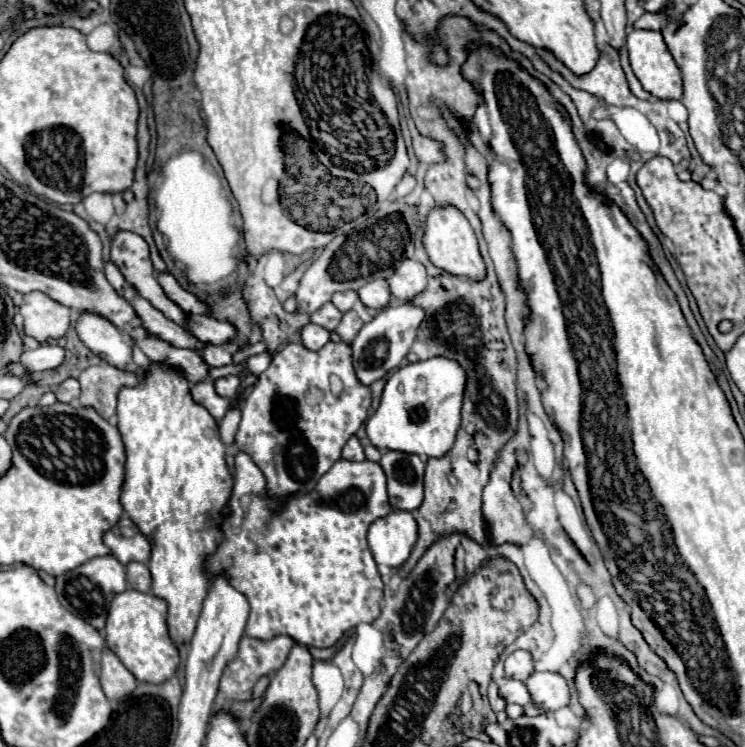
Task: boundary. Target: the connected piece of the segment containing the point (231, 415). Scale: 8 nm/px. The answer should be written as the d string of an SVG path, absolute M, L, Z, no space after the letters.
M234 403L234 407L224 415L224 419L220 423L220 439L224 445L230 445L234 441L238 425L240 425L240 407L238 407L238 403Z

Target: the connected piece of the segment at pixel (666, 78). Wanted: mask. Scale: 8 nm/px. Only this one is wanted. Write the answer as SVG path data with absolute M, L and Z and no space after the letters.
M632 29L626 37L626 45L628 45L628 53L630 53L630 65L634 75L638 77L638 81L642 83L642 87L658 97L658 99L682 99L682 73L674 61L674 57L670 55L662 33L660 31L644 31L644 29Z

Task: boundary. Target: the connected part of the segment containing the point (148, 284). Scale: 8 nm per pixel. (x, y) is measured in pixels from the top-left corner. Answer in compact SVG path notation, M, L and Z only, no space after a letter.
M118 231L118 233L112 237L110 261L120 269L120 273L122 273L124 279L126 279L126 283L132 285L132 287L138 291L140 297L148 299L158 311L162 311L162 313L164 313L168 319L172 319L174 323L184 325L184 321L186 321L186 313L184 313L176 303L172 303L172 301L164 295L162 287L158 285L158 281L156 281L156 275L158 275L158 273L156 273L156 269L152 267L150 253L148 253L148 245L144 243L144 239L140 239L140 235L130 233L130 231Z

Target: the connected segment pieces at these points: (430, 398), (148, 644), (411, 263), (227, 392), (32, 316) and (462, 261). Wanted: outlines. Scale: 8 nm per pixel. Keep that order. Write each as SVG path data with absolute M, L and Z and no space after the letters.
M432 357L396 369L384 387L380 407L366 421L366 435L376 449L392 449L426 457L444 457L460 429L468 375L464 367L448 357Z
M128 589L116 595L112 599L104 631L108 647L138 681L164 683L174 677L176 667L180 663L180 655L176 645L168 637L164 599L150 593L140 593L136 589Z
M406 259L396 267L392 277L388 277L388 285L392 295L398 301L410 301L426 287L426 269L416 259Z
M228 375L228 377L220 377L220 379L214 381L216 393L220 397L226 397L226 399L232 399L238 393L238 385L240 385L240 377L238 375Z
M40 291L24 295L20 313L24 317L24 333L40 343L50 337L64 337L70 327L70 309Z
M436 207L424 225L424 247L430 255L430 261L456 277L468 277L472 281L482 281L486 277L486 265L478 251L476 235L468 219L456 207Z

